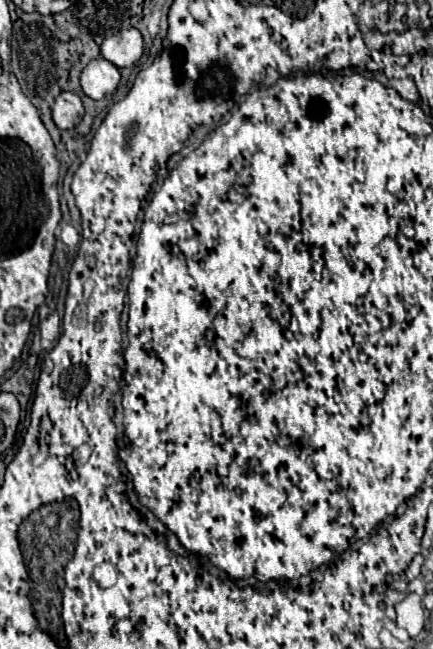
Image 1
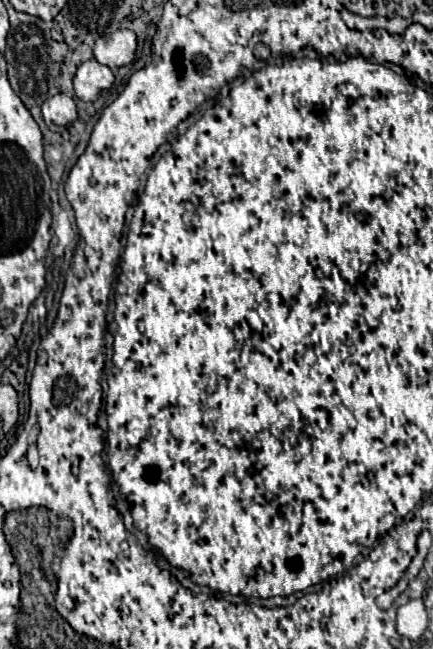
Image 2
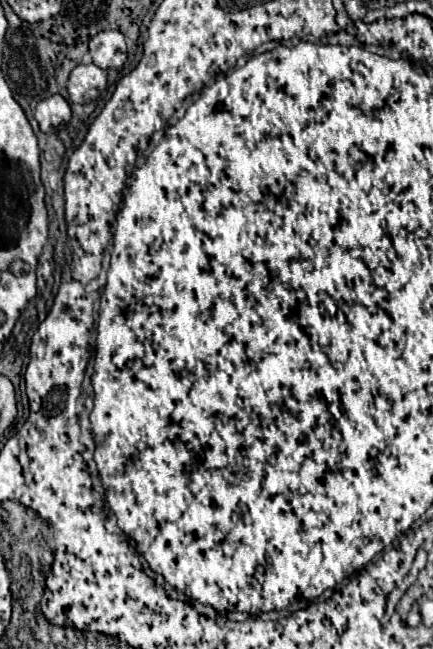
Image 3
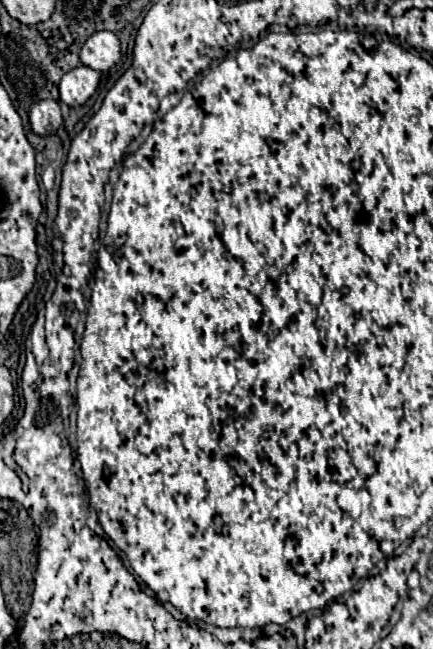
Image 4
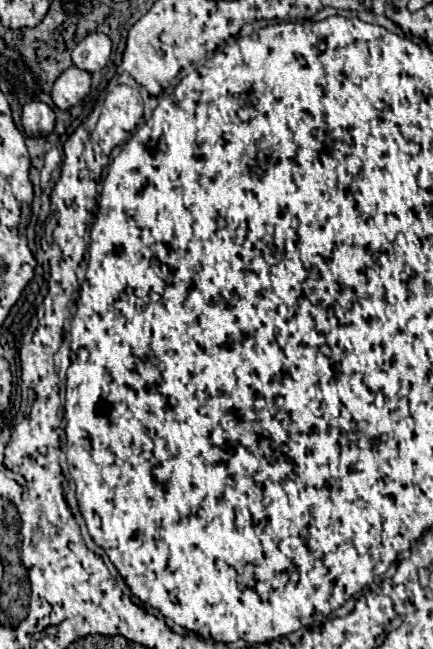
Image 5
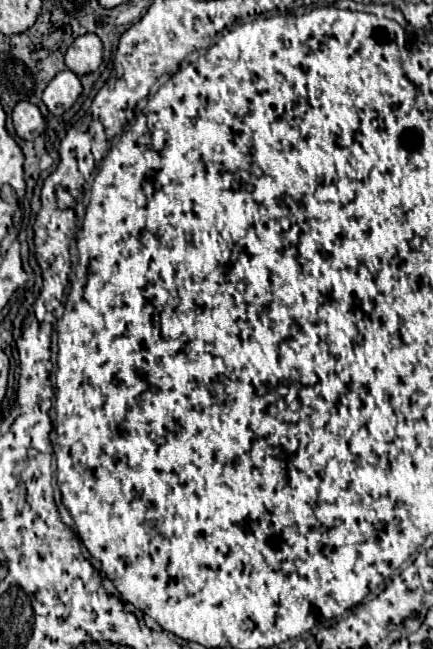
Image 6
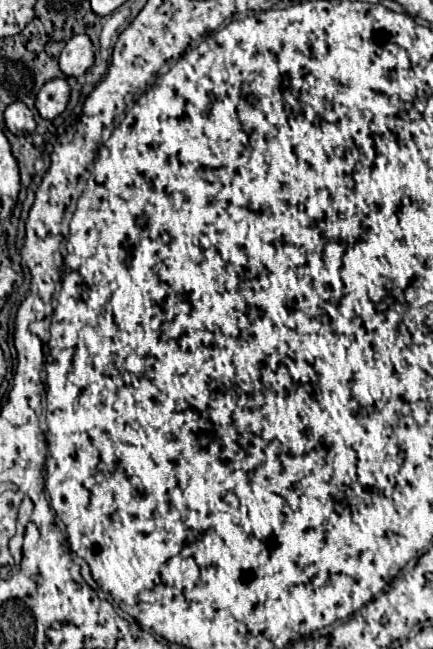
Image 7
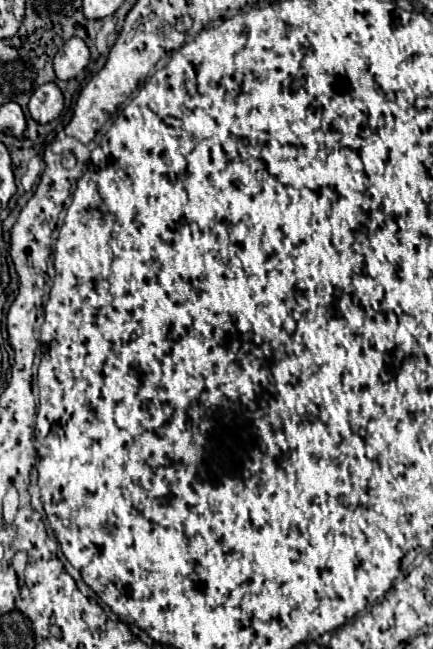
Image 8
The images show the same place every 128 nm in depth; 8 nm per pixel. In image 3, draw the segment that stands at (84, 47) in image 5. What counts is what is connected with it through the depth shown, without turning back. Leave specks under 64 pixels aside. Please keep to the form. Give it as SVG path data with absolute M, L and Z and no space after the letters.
M98 32L90 40L90 56L102 70L116 70L126 62L126 38L122 32Z

